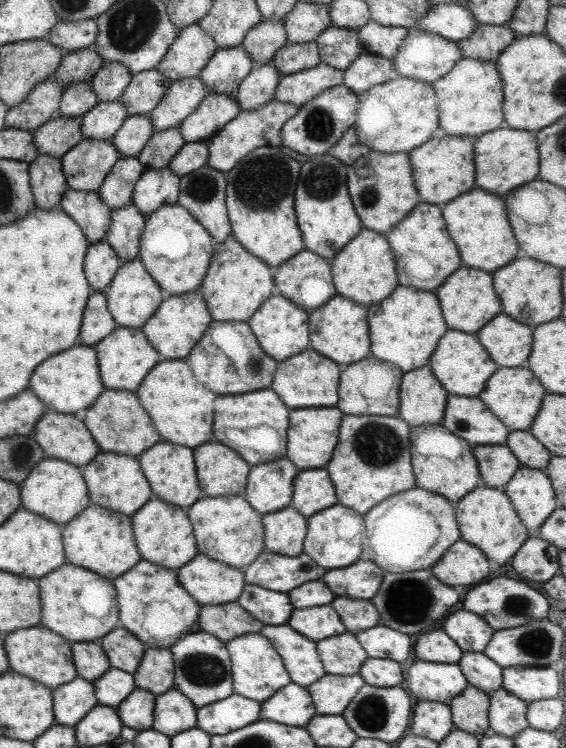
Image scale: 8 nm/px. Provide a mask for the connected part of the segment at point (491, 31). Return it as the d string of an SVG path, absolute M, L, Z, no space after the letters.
M478 24L477 29L456 45L463 58L495 61L515 38L515 33L505 25Z

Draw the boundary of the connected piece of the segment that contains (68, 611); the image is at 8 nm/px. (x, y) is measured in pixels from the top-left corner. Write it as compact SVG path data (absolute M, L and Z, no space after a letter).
M63 563L36 580L40 601L39 625L69 643L98 642L118 626L118 609L113 583L85 568Z

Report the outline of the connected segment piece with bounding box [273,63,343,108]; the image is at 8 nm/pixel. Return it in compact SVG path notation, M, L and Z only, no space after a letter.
M320 63L313 68L281 76L273 98L299 108L326 88L342 84L342 76L343 71Z

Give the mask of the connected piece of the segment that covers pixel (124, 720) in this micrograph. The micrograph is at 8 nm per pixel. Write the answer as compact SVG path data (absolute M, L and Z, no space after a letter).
M136 686L117 708L122 726L136 731L151 729L155 697L153 693Z

